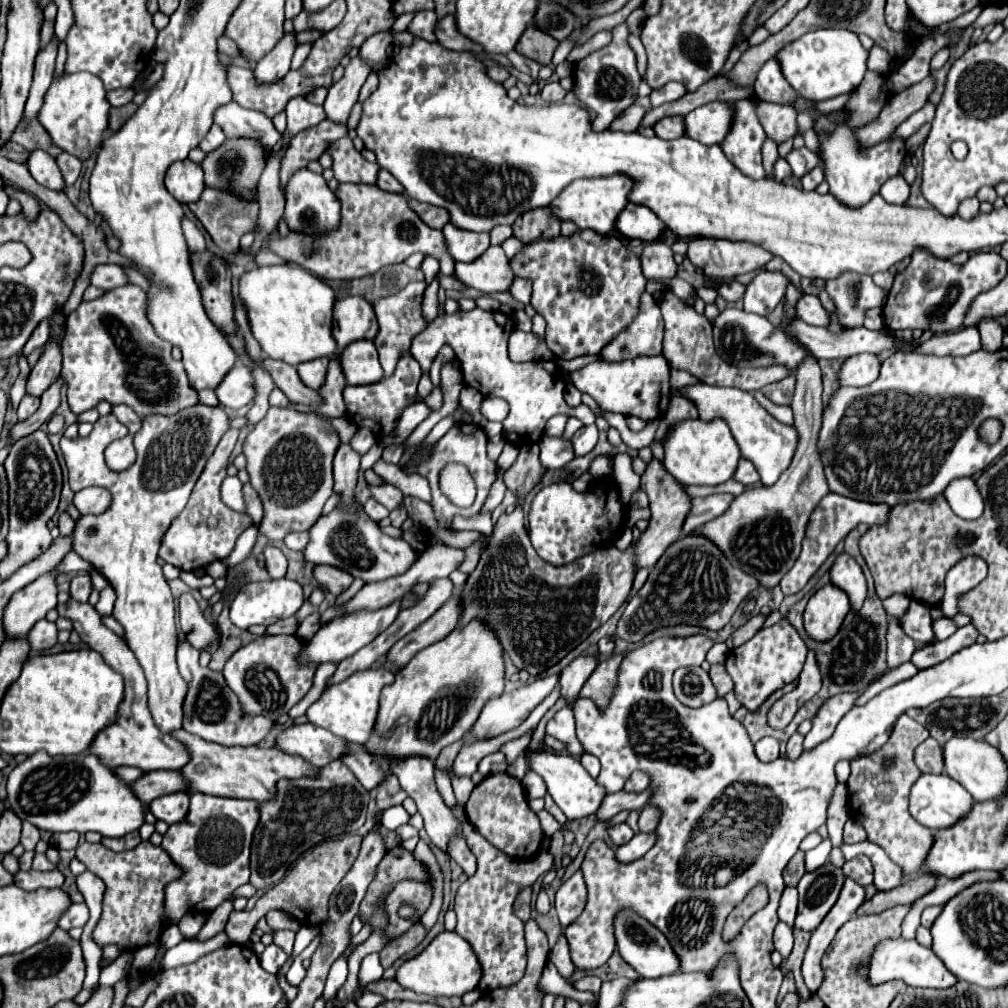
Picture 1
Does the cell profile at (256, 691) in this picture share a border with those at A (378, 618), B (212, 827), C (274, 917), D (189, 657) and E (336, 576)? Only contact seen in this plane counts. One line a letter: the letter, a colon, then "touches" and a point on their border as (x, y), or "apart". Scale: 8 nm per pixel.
A: touches (306, 661)
B: apart
C: apart
D: touches (240, 702)
E: apart

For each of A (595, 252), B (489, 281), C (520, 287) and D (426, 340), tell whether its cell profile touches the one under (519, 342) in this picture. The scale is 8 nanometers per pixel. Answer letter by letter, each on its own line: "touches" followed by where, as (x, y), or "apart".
A: touches (549, 348)
B: apart
C: apart
D: touches (531, 360)

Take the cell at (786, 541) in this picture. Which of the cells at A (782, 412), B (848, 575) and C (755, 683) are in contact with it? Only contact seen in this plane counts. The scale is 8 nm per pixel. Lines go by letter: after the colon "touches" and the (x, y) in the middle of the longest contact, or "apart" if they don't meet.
A: touches (793, 414)
B: apart
C: apart

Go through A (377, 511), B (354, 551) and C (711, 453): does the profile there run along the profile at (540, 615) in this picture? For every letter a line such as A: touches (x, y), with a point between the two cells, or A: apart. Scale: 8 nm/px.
A: apart
B: apart
C: touches (671, 474)

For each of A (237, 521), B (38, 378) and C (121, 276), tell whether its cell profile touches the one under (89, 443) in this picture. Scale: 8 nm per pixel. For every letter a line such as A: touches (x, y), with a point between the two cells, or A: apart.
A: touches (191, 491)
B: apart
C: apart

